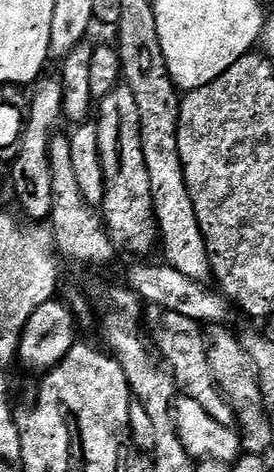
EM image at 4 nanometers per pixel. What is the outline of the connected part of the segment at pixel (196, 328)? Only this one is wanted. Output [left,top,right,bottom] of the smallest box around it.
[147,306,237,427]

